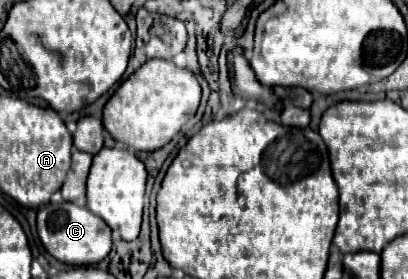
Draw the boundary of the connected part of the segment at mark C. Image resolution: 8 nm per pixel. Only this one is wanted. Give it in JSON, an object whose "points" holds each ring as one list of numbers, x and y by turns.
{"points":[[70,201,48,203,46,207,38,209,38,237,44,249,62,263,98,263,112,249,110,227,100,217,92,215,86,207,78,207]]}

